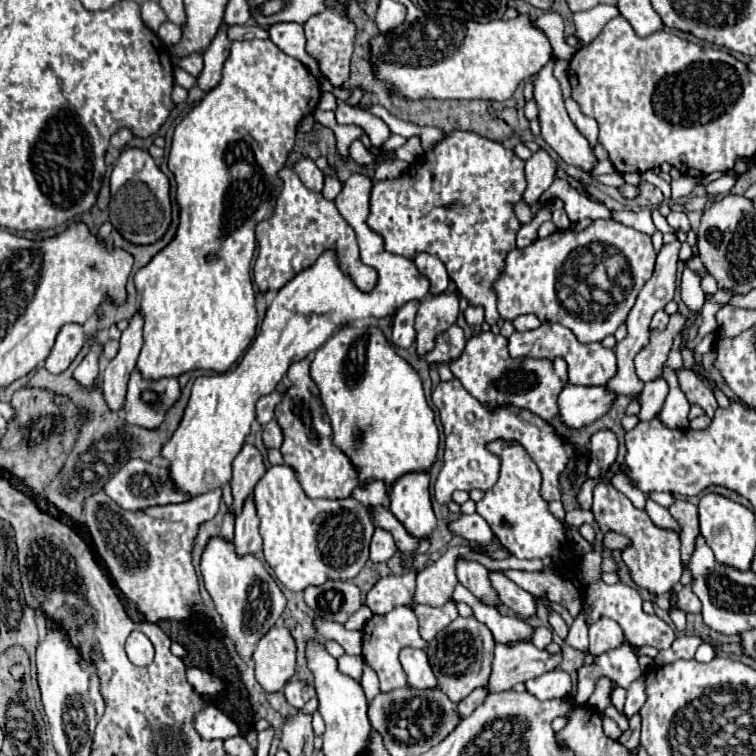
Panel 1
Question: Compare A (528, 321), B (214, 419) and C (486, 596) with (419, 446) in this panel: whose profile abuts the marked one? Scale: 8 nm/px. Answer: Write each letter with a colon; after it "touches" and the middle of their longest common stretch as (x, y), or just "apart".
A: apart
B: touches (326, 339)
C: apart

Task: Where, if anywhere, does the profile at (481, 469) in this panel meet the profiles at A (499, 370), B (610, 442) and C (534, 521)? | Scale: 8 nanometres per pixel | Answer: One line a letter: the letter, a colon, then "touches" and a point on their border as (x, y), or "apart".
A: touches (497, 403)
B: touches (590, 451)
C: touches (527, 455)

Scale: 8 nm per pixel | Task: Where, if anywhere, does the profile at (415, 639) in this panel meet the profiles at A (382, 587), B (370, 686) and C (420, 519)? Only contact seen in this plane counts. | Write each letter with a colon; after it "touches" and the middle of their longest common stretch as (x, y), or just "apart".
A: touches (390, 610)
B: touches (375, 674)
C: apart

